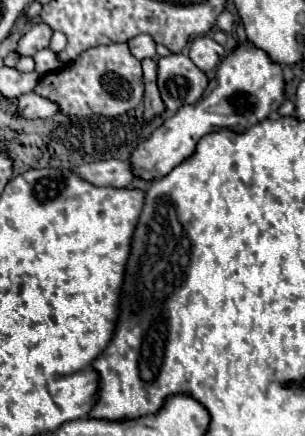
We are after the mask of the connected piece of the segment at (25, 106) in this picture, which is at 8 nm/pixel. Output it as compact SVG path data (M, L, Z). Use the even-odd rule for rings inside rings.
M28 92L18 98L18 112L24 118L50 118L60 110L60 106L36 92Z

